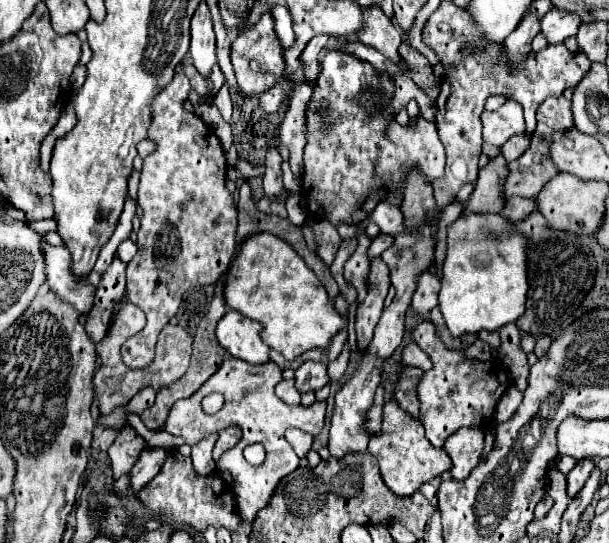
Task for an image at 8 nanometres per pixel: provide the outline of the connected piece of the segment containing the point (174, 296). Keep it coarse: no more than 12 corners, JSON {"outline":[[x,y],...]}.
{"outline":[[180,72],[152,102],[122,346],[154,358],[182,294],[216,284],[236,246],[218,136],[184,110]]}

